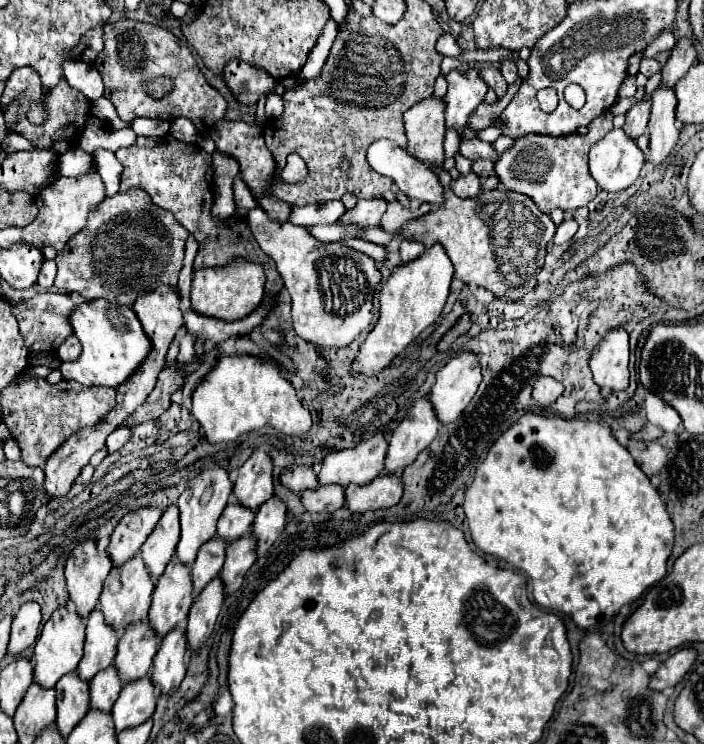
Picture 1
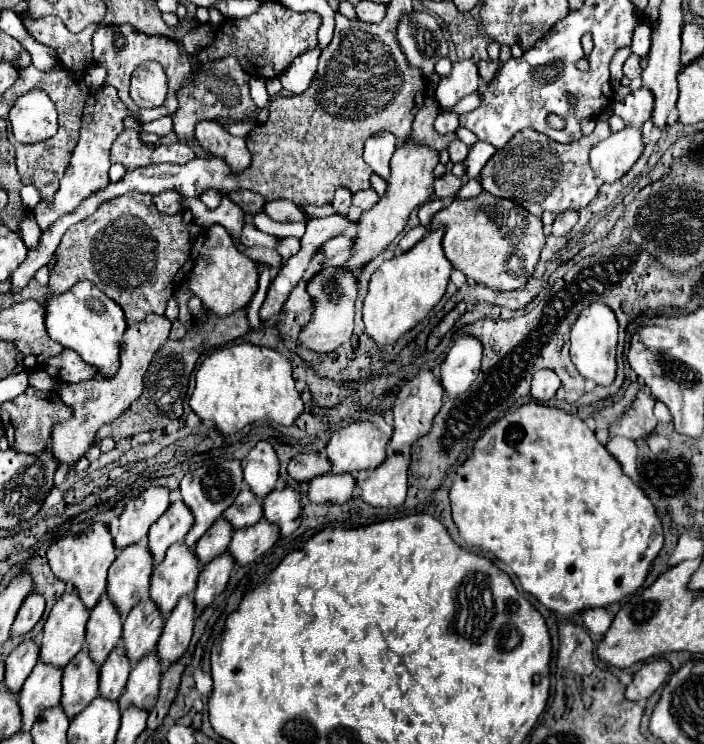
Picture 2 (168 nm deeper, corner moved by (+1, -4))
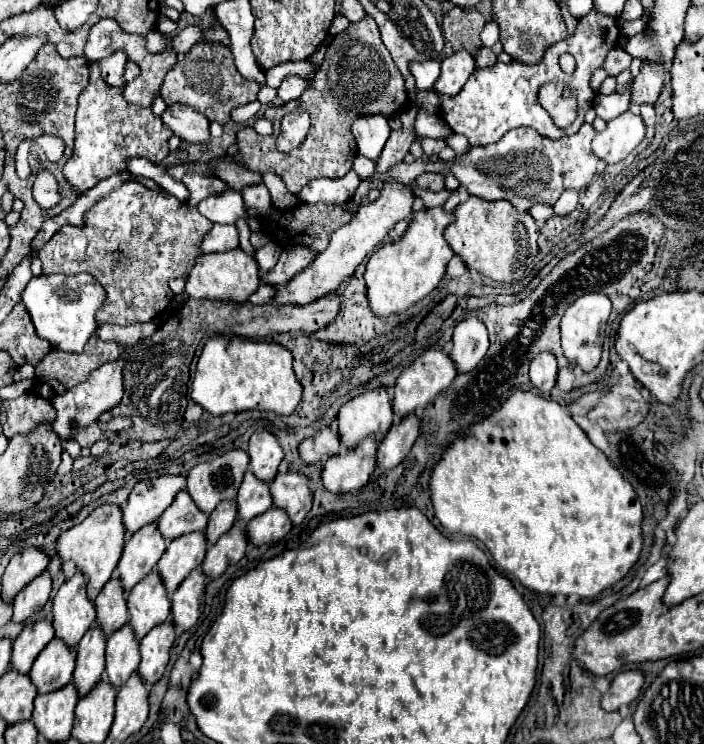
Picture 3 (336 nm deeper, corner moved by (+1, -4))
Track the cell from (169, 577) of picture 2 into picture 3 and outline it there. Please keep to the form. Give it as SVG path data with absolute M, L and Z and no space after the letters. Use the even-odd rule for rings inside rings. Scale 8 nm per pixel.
M204 532L184 534L168 544L164 556L156 564L156 570L160 572L168 594L172 594L180 586L180 582L202 564L206 550L208 542Z

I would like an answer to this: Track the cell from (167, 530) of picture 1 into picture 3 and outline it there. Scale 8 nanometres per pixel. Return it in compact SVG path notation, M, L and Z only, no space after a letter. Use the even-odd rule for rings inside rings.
M180 490L180 496L176 496L172 508L168 508L168 512L164 512L164 516L160 516L158 520L158 528L166 536L166 542L188 532L204 530L206 524L208 516L200 512L200 508L196 508L186 490Z

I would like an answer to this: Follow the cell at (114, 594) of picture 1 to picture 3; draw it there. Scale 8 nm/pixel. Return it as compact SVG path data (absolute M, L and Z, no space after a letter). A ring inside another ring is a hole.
M156 522L146 524L138 532L134 532L124 546L122 558L116 568L116 574L120 576L124 588L130 590L134 584L140 582L140 578L152 572L158 560L162 558L164 550L166 550L166 542Z

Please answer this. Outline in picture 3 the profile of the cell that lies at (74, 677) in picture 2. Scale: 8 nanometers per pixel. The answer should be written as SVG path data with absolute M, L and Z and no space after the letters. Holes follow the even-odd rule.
M94 624L76 646L78 658L76 658L76 670L72 682L76 684L80 696L86 696L104 674L106 638L108 636L98 628L98 624Z

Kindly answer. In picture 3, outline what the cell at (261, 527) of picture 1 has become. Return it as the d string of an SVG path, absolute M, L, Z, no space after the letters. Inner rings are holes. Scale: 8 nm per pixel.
M292 468L284 474L278 474L270 482L270 492L274 506L286 510L294 524L300 524L312 508L312 490L308 486L308 476L302 470Z

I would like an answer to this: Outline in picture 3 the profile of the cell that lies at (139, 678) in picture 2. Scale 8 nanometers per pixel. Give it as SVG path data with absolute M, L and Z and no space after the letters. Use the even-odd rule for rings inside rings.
M162 622L154 626L140 642L142 662L138 666L138 674L142 680L152 686L156 680L162 678L164 668L168 664L168 652L176 638L176 628L172 622Z

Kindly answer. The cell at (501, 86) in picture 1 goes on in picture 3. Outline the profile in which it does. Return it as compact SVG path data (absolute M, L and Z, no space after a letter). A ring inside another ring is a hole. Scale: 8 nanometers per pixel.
M482 46L480 52L476 52L474 60L476 60L476 66L482 68L482 66L490 66L490 64L494 64L494 62L496 62L496 56L494 56L494 52L492 52L490 48L484 48L484 46Z

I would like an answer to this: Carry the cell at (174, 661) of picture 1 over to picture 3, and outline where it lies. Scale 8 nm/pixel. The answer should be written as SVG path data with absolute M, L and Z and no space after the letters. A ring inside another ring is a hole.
M196 568L192 570L192 574L188 574L184 584L180 584L180 588L172 594L172 622L178 634L192 628L198 616L202 614L206 582L208 578L202 572L202 568Z

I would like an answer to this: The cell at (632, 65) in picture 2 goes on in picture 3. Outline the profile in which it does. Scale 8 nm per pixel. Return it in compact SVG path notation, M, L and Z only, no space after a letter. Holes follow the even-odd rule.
M616 46L616 48L612 48L612 50L608 52L606 60L602 62L602 68L606 70L608 76L618 76L622 70L630 68L630 60L632 60L632 56L628 56L622 48Z

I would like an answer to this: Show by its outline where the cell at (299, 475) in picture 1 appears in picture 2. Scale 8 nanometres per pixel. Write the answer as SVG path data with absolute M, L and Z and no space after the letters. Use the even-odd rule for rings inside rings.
M298 454L288 464L288 474L296 482L310 482L316 476L322 476L330 472L332 464L328 464L326 458L320 458L318 454Z

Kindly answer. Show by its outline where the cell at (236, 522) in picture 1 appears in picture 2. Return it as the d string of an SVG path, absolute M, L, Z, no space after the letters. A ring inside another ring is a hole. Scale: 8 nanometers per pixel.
M244 488L236 496L232 506L224 510L222 516L232 524L234 530L248 528L262 520L262 502L256 500L256 496L252 496L252 492L248 492L248 488Z

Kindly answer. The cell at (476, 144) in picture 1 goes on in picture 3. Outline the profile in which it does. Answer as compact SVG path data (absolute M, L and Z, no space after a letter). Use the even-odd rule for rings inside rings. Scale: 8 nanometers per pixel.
M416 138L416 142L422 144L422 150L426 156L432 156L432 154L438 154L440 150L446 148L444 140L436 140L436 138Z

